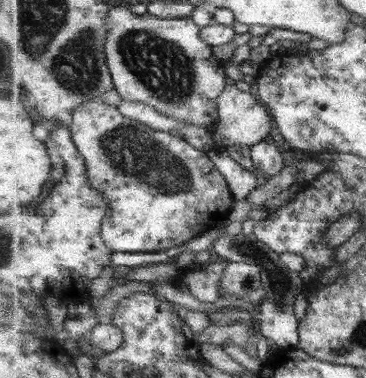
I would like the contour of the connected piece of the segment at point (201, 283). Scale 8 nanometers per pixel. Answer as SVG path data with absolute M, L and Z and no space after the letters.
M227 260L202 265L195 263L180 269L175 281L180 283L182 291L189 291L199 301L212 303L219 298L219 285L228 263Z

